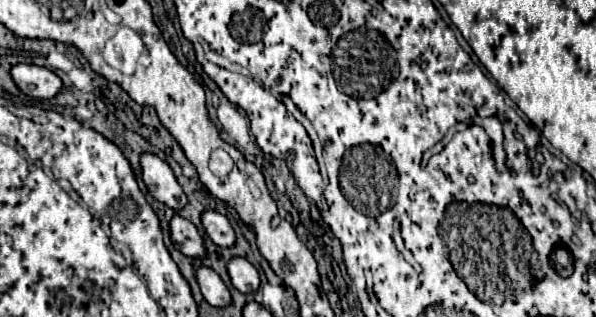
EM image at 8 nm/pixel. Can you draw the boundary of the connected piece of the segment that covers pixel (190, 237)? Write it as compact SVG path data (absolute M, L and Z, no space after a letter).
M175 215L171 219L171 239L173 239L175 247L187 257L203 259L207 255L203 235L197 231L197 227L191 221L187 221L179 215Z

